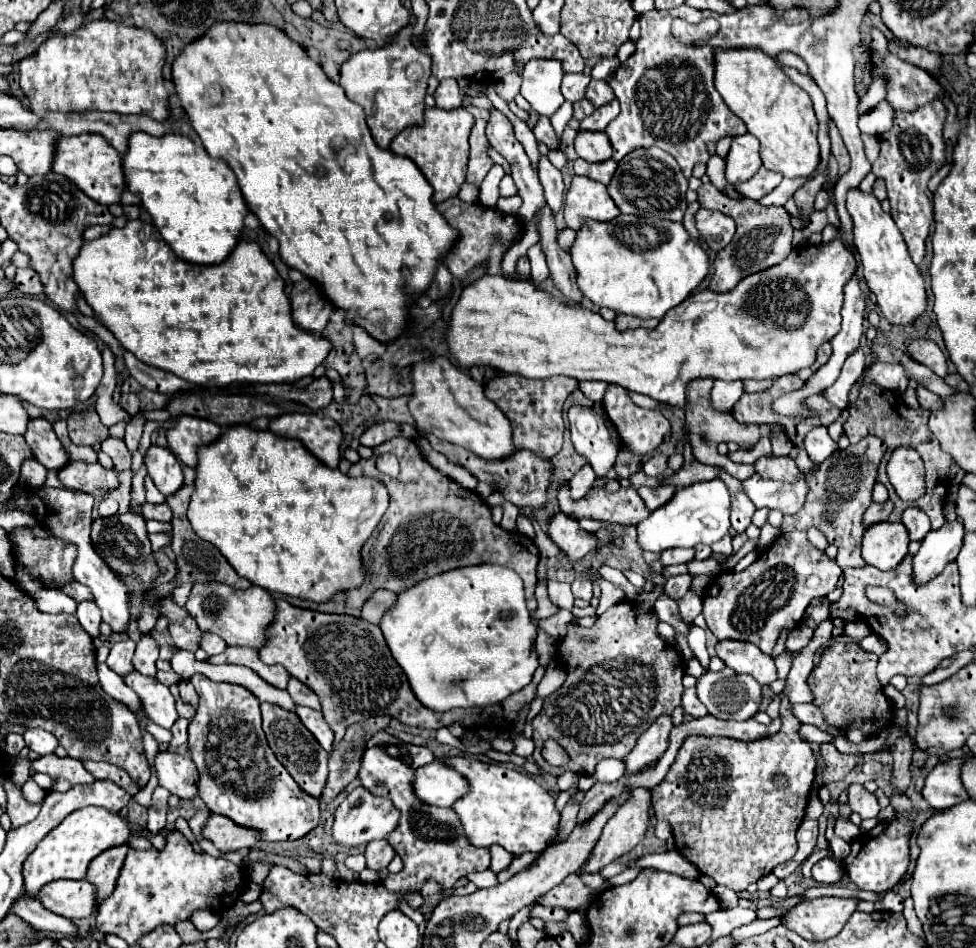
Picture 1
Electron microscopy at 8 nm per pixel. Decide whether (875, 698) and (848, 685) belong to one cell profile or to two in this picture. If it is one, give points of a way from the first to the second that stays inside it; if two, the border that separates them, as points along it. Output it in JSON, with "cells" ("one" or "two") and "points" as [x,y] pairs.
{"cells":"one","points":[[860,705]]}

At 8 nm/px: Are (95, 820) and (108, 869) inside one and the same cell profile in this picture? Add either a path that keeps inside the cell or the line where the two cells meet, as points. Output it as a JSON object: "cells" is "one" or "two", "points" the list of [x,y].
{"cells":"two","points":[[86,878],[89,865],[92,864],[94,858],[100,856],[107,849],[127,844]]}

